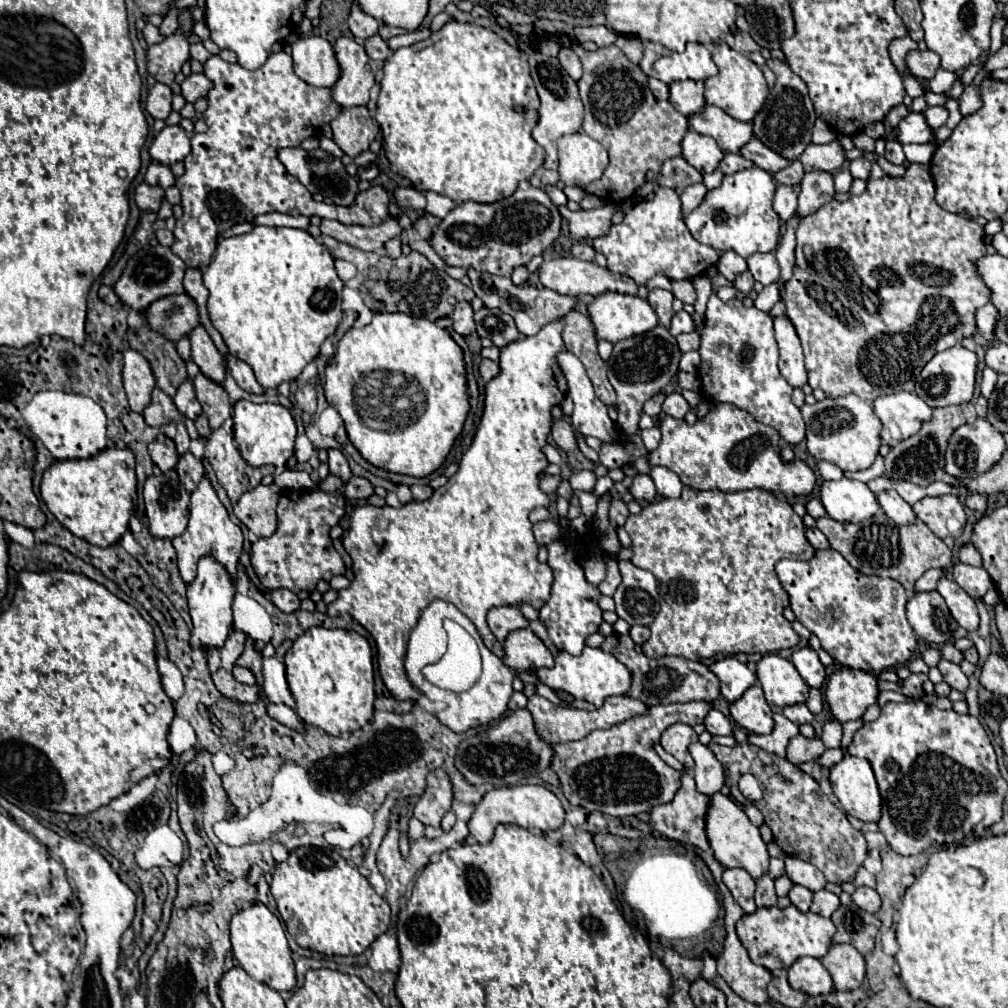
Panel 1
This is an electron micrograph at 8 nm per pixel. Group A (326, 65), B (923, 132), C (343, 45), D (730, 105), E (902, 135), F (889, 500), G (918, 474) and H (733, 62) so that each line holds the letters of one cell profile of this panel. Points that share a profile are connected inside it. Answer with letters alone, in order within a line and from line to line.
A
B E
C
D H
F
G

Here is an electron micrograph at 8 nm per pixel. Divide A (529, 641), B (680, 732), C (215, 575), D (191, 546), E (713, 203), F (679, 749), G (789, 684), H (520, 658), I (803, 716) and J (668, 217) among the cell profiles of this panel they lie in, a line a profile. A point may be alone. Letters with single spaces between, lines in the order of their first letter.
A H
B F
C
D
E
G
I
J

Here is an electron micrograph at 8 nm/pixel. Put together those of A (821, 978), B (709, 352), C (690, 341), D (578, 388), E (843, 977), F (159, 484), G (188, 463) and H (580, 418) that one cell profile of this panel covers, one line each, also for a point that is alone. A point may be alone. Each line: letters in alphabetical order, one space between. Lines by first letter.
A
B
C
D H
E
F
G

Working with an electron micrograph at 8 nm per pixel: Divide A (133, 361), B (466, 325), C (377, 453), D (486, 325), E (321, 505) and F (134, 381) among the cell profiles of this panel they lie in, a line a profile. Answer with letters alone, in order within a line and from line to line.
A F
B
C
D
E

